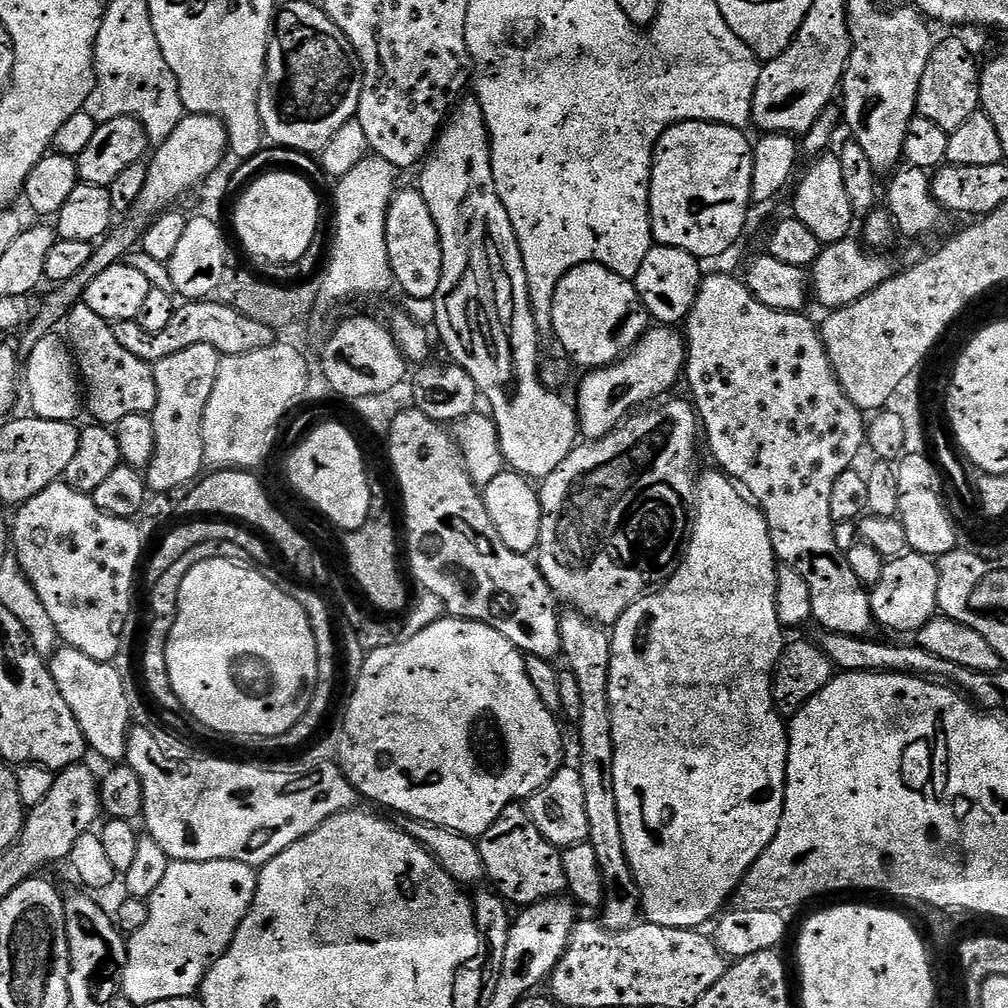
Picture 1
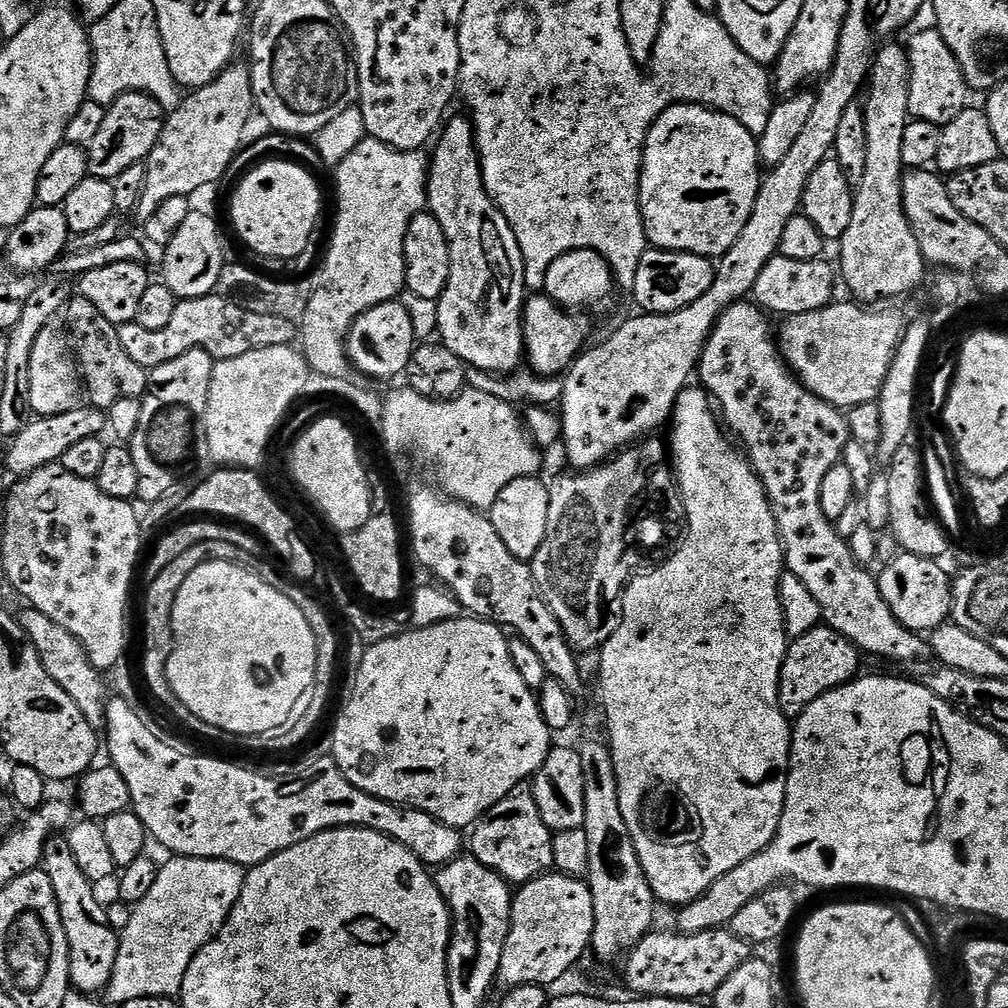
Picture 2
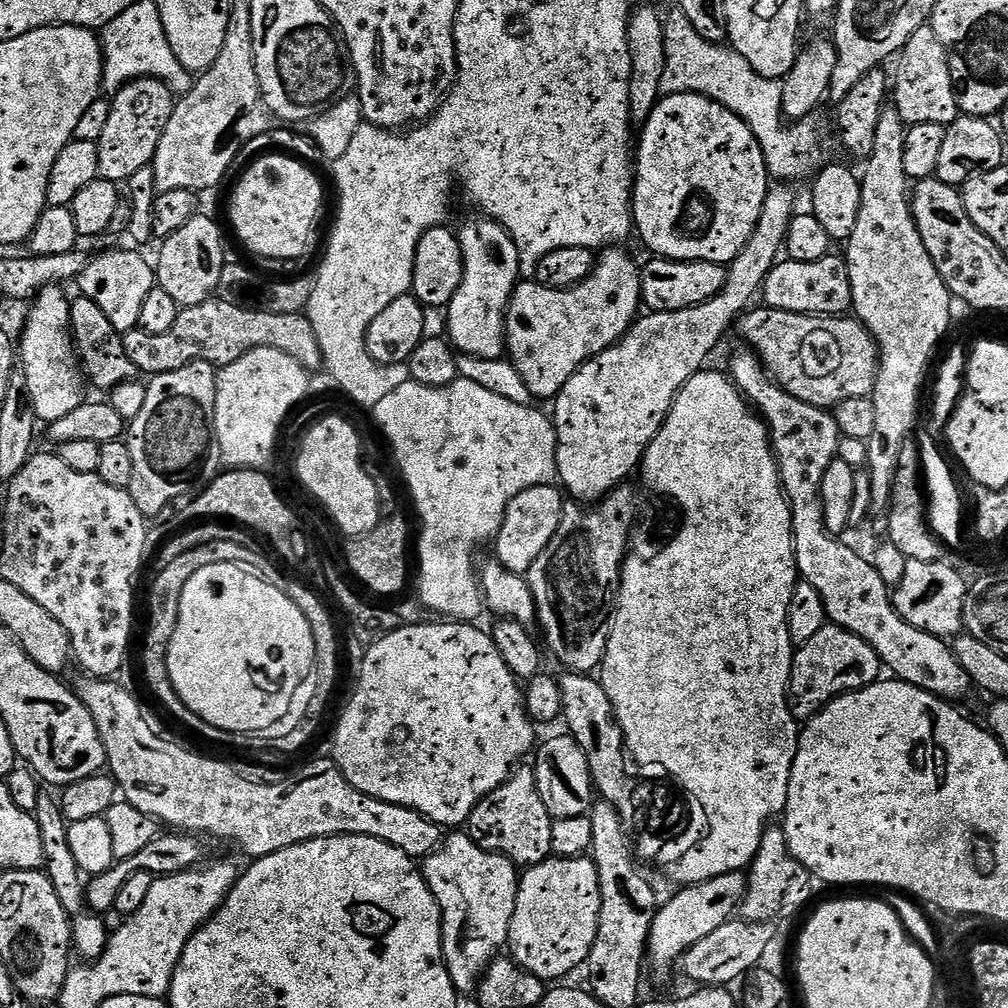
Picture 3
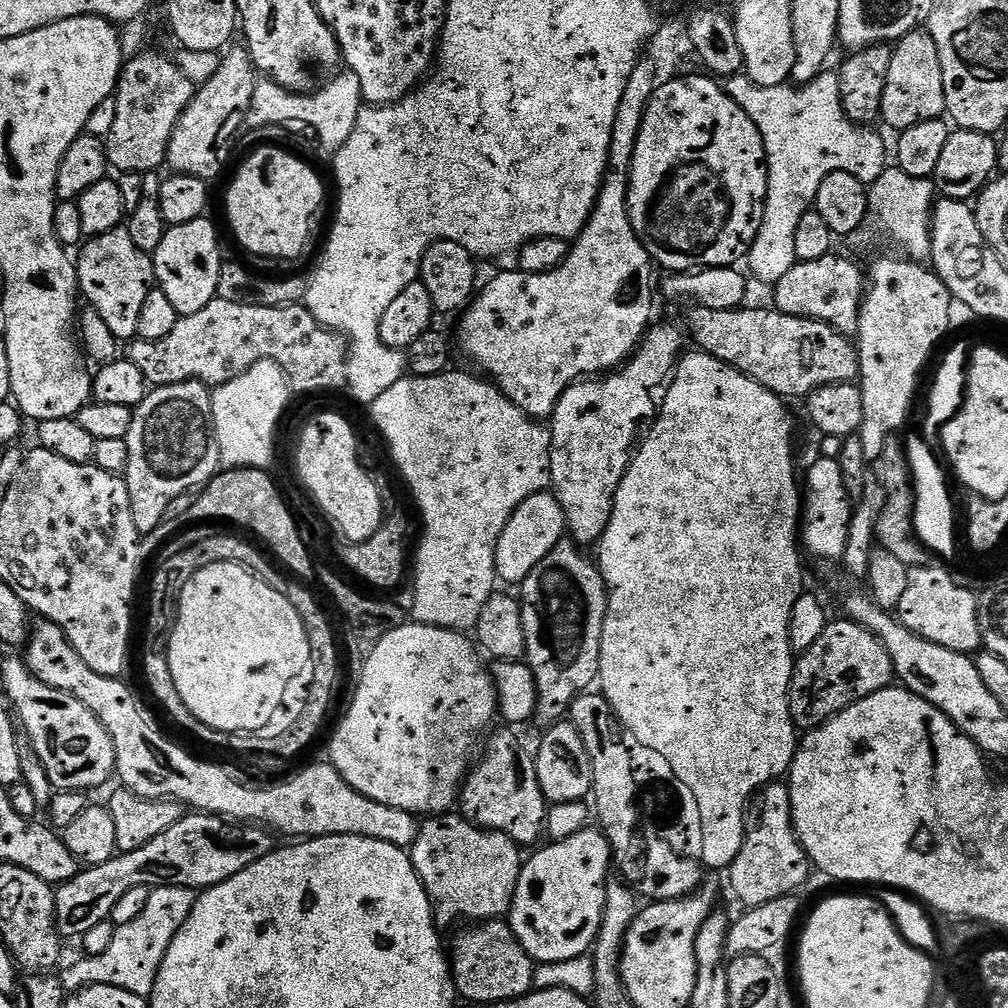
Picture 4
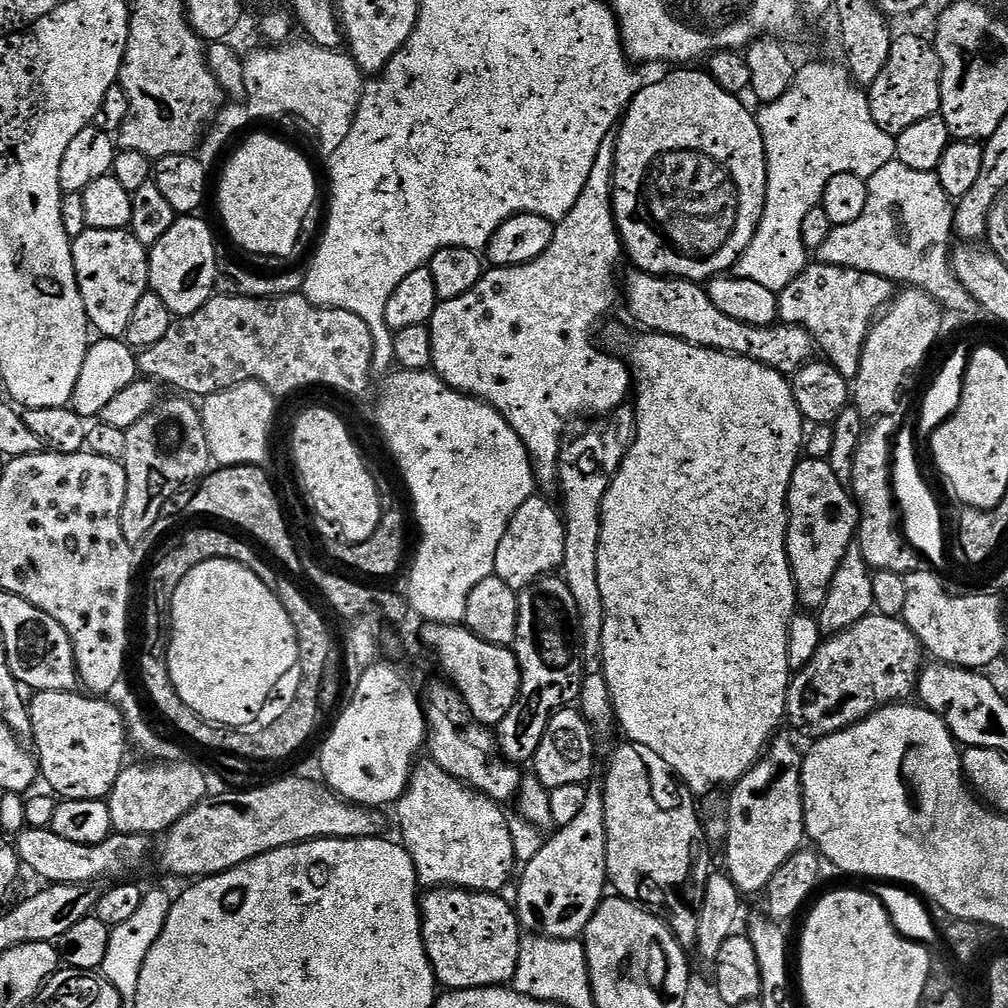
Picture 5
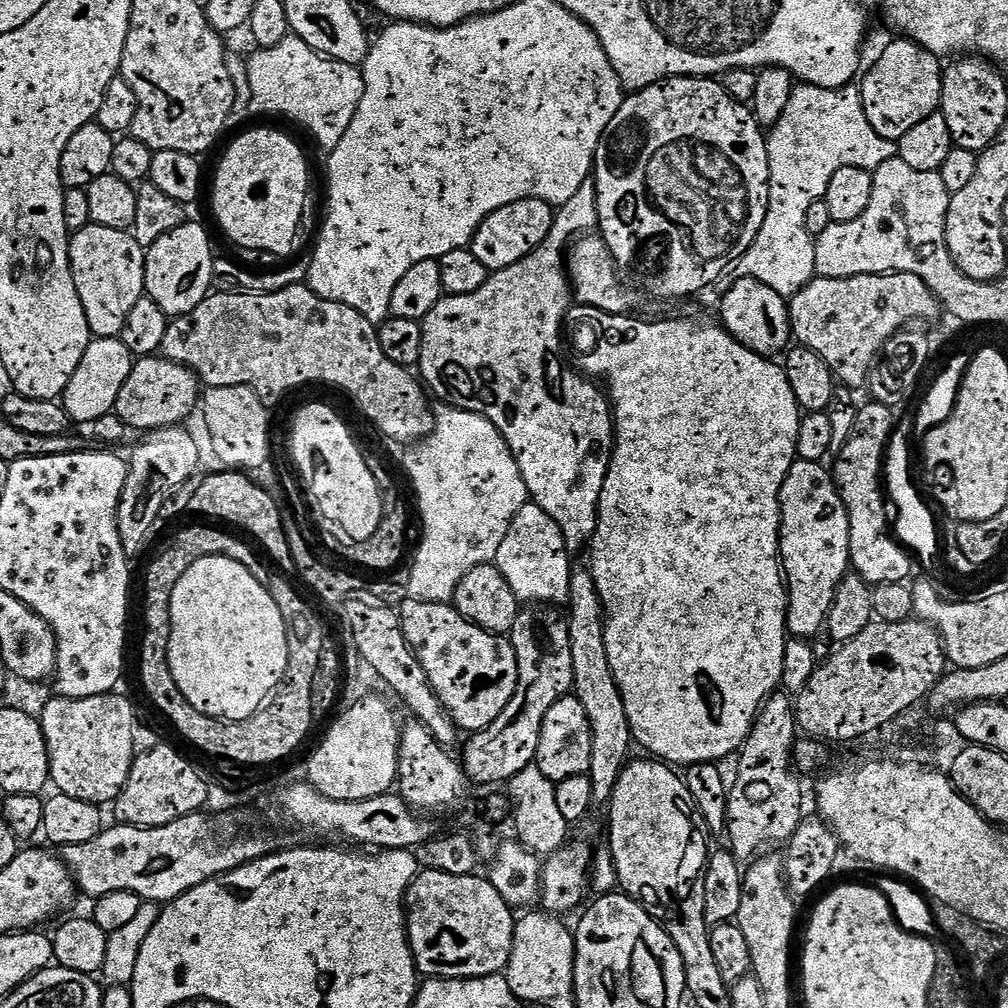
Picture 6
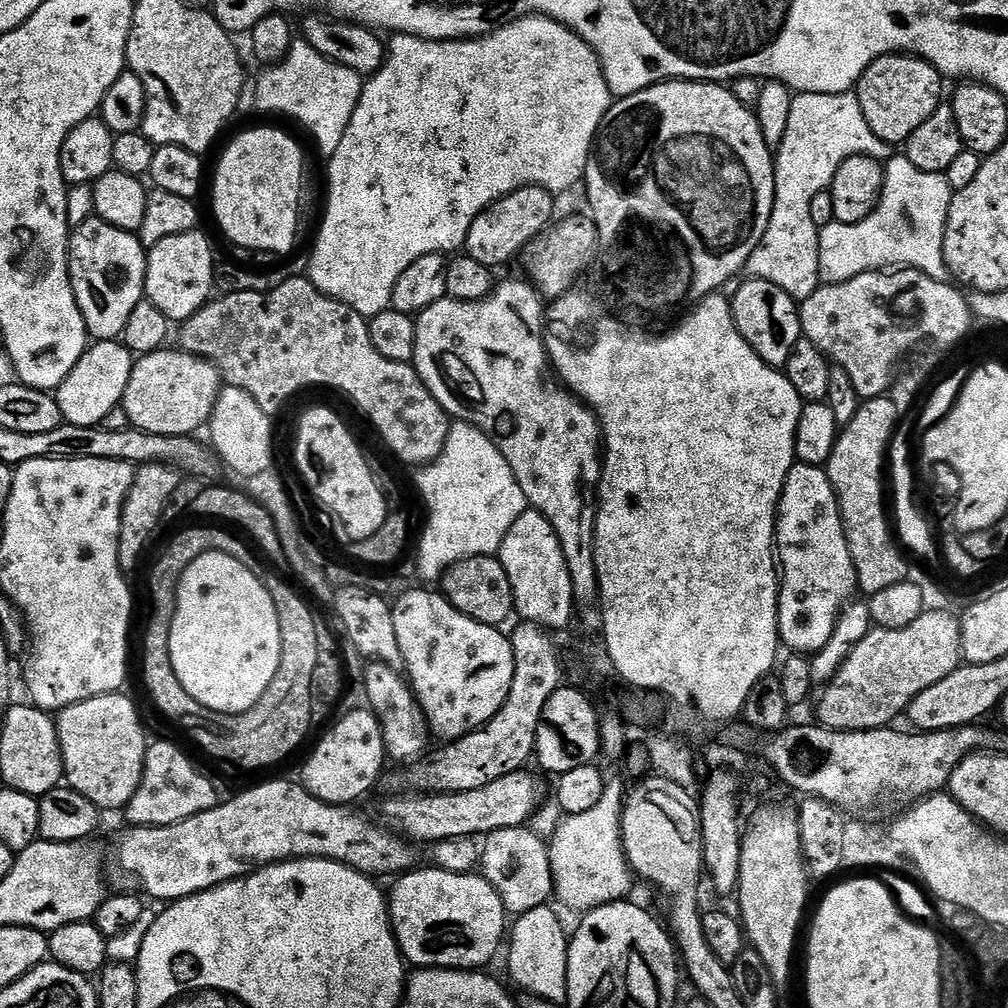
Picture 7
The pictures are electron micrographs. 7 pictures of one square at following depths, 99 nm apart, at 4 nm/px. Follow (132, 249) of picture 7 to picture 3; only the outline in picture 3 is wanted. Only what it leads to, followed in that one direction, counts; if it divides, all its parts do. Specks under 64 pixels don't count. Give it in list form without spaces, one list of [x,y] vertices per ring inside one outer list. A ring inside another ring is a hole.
[[[104,252],[101,256],[92,256],[88,265],[80,271],[78,277],[79,295],[90,298],[110,318],[110,326],[121,334],[140,326],[142,301],[146,294],[157,287],[156,273],[151,263],[147,264],[136,252]]]

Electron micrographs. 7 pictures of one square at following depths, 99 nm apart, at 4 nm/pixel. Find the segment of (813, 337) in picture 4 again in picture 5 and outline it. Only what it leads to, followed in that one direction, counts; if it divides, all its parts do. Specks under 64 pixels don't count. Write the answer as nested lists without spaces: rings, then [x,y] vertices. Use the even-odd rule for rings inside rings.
[[[632,270],[625,280],[623,277],[622,292],[623,295],[624,292],[628,295],[628,300],[632,303],[632,314],[640,322],[641,329],[660,332],[664,336],[673,336],[679,340],[690,342],[694,346],[713,348],[735,356],[749,356],[754,362],[762,362],[785,374],[798,371],[803,364],[807,364],[813,359],[814,341],[805,328],[783,322],[777,322],[767,328],[738,322],[738,318],[729,318],[727,314],[722,314],[722,310],[718,310],[718,306],[714,306],[714,302],[710,302],[707,287],[701,286],[695,280],[683,280],[677,276],[652,276],[648,272]]]

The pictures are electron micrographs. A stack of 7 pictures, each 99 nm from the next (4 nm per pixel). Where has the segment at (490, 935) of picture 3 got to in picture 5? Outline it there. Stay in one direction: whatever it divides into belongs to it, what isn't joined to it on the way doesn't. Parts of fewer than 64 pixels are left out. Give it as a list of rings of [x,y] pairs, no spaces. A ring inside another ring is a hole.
[[[429,766],[415,773],[414,779],[409,783],[408,788],[400,796],[399,800],[394,805],[394,811],[396,816],[400,819],[400,836],[399,839],[404,845],[404,849],[410,854],[410,858],[414,862],[416,867],[416,879],[421,885],[425,884],[425,889],[464,889],[468,892],[488,892],[488,893],[503,893],[504,887],[508,883],[513,883],[514,873],[516,868],[516,840],[512,837],[512,828],[508,825],[508,816],[504,813],[505,809],[501,805],[497,804],[495,800],[492,800],[488,796],[483,796],[480,792],[475,792],[473,788],[469,788],[458,778],[454,778],[450,774],[446,774],[446,770],[435,766]]]

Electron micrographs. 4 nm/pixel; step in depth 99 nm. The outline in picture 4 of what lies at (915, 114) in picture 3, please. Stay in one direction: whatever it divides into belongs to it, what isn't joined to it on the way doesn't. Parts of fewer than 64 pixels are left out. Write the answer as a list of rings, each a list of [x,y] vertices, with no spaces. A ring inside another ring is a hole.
[[[921,26],[905,34],[901,40],[895,41],[890,58],[889,74],[882,93],[879,119],[888,123],[895,130],[903,130],[910,126],[918,126],[918,122],[939,120],[945,115],[946,94],[942,86],[942,62],[938,62],[938,46],[934,46],[934,38],[928,33],[927,27]]]

